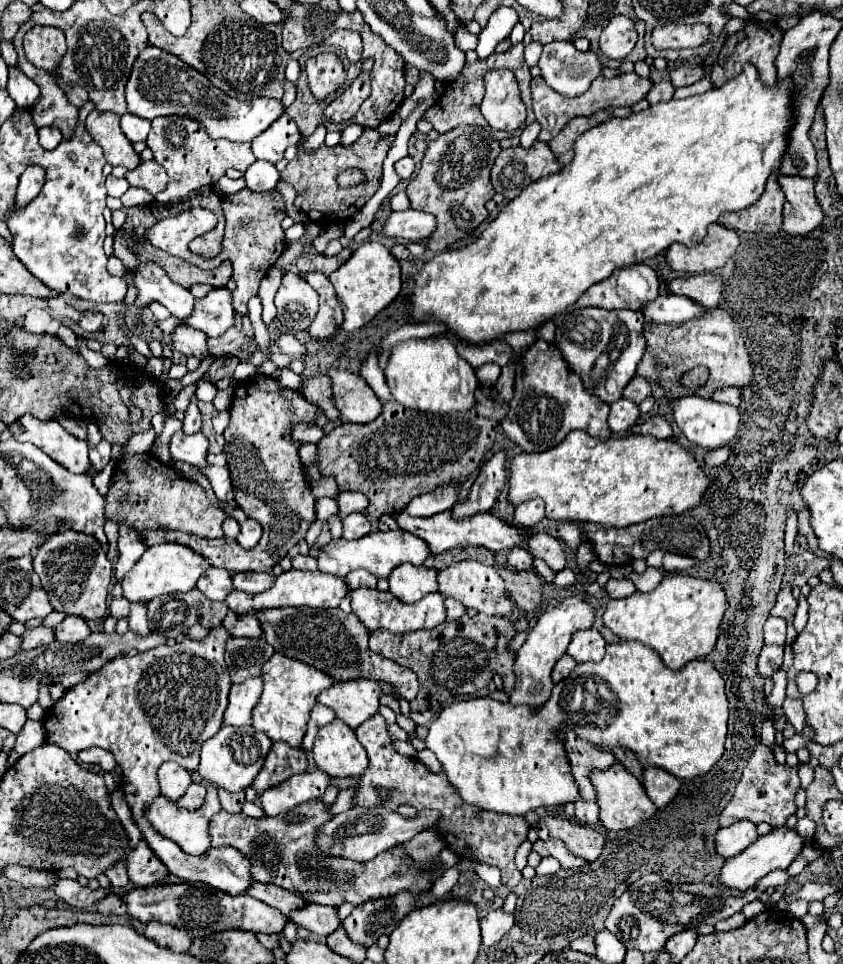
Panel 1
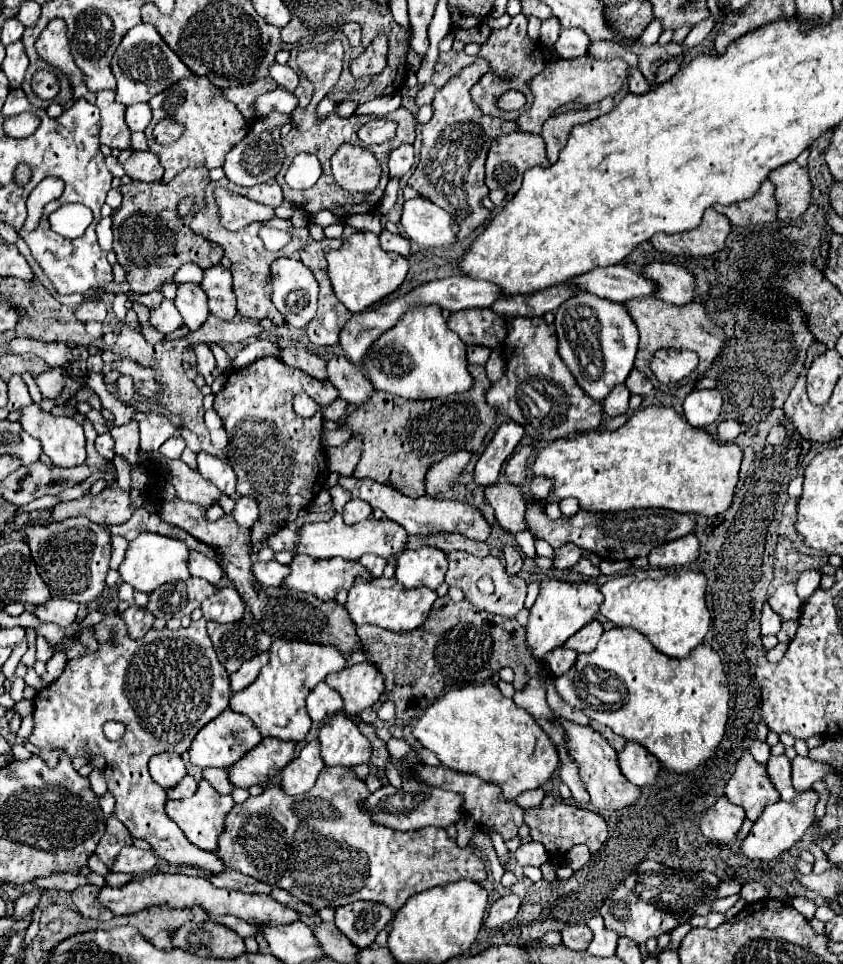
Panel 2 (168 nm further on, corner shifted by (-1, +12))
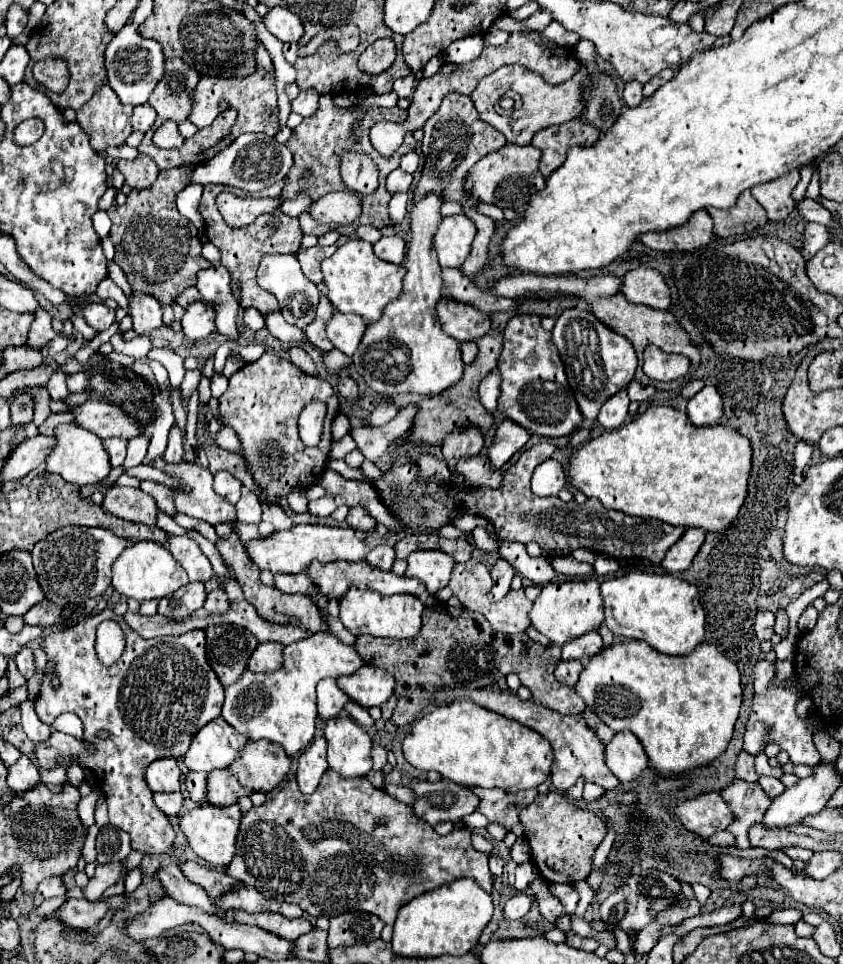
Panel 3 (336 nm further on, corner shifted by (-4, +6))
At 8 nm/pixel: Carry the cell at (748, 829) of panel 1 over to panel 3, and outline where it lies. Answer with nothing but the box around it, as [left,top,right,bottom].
[672,792,734,838]

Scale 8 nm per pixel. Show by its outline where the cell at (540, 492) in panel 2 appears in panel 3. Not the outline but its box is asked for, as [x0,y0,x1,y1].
[532,460,566,496]

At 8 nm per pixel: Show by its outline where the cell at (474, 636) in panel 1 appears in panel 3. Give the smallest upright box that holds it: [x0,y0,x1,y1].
[354,604,586,728]

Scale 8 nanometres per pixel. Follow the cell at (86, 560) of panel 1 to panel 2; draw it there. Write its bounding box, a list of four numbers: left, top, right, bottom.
[25,516,111,604]

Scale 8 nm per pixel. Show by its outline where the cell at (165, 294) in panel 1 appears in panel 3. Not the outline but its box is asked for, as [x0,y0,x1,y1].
[182,302,216,340]

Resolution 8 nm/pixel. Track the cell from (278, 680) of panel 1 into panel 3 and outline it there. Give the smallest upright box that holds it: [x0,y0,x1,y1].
[222,634,364,756]

